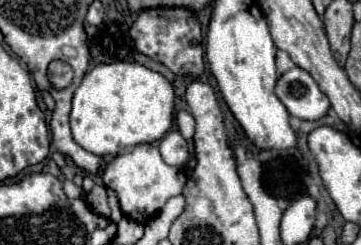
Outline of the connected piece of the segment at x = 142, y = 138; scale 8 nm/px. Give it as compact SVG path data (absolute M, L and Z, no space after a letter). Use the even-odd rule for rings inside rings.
M137 62L99 64L85 74L73 94L71 132L79 146L103 156L121 154L129 146L157 142L173 124L173 86Z

